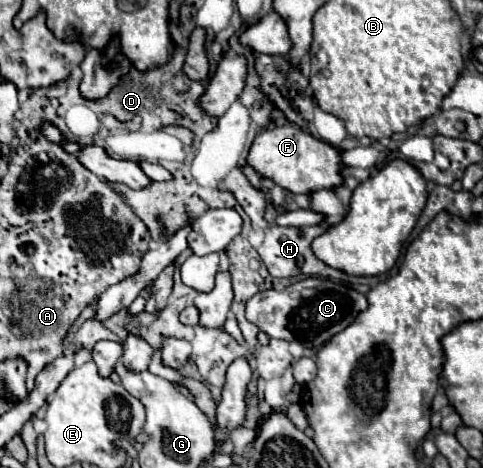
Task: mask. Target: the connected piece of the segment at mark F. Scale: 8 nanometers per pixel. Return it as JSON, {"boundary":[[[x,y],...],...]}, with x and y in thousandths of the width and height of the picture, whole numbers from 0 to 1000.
{"boundary":[[[598,263],[586,271],[553,271],[532,284],[511,348],[540,374],[602,412],[644,412],[652,404],[694,404],[706,395],[706,327],[702,318],[631,284],[619,267]]]}

